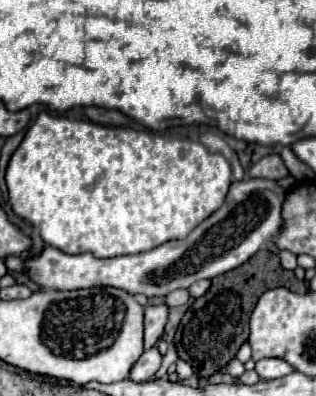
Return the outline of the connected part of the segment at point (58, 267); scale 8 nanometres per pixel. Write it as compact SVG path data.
M249 178L239 180L231 184L231 190L223 202L223 206L213 212L205 222L201 222L185 240L171 240L165 242L153 250L131 254L131 256L117 256L117 258L95 258L91 252L85 254L65 254L53 246L45 246L45 250L31 258L27 262L27 274L33 282L37 282L41 288L57 288L57 290L79 290L79 288L93 288L93 286L111 286L127 290L129 294L145 294L145 296L167 296L169 292L177 288L189 288L193 282L203 278L215 278L219 274L225 274L227 270L233 270L235 266L241 266L247 262L267 240L275 240L281 234L283 228L283 216L281 208L285 202L285 190L275 180L263 180L263 178Z

